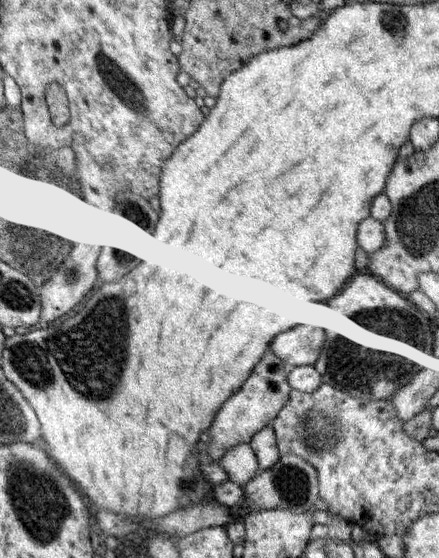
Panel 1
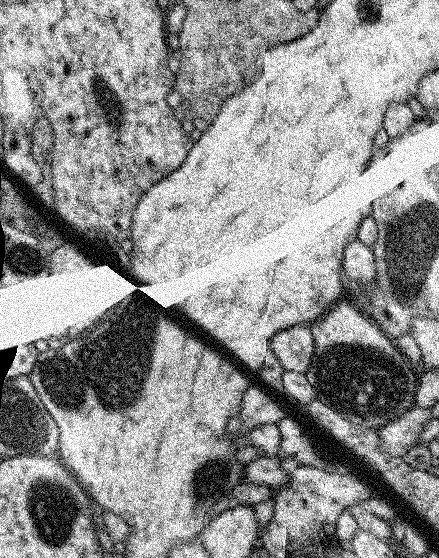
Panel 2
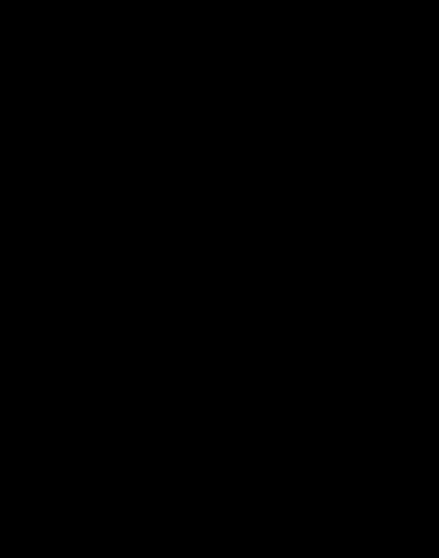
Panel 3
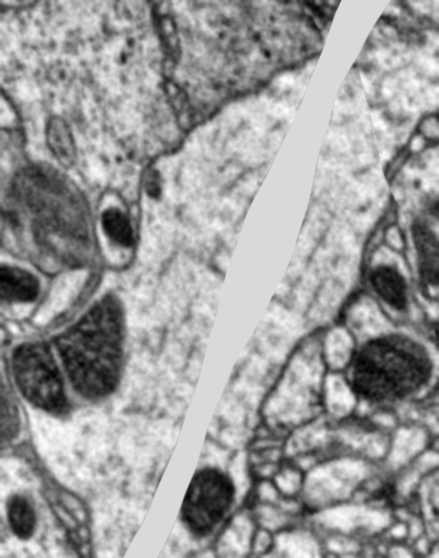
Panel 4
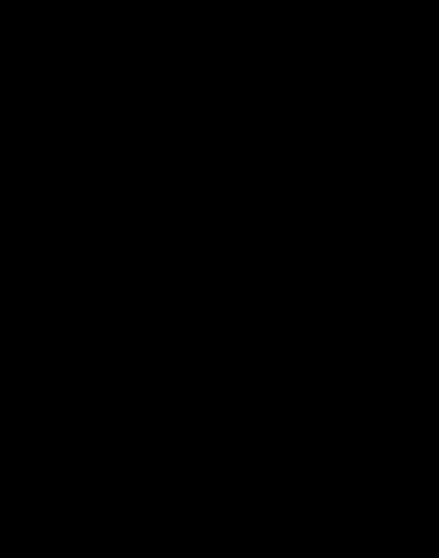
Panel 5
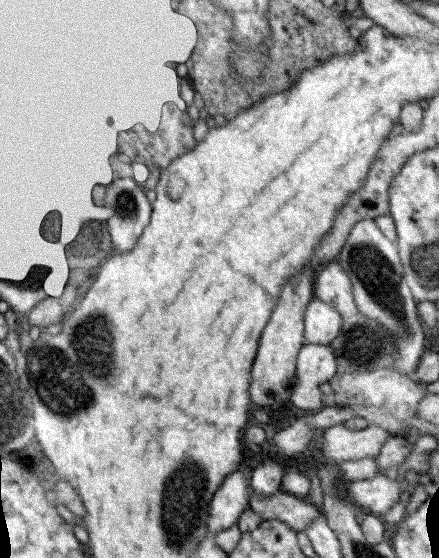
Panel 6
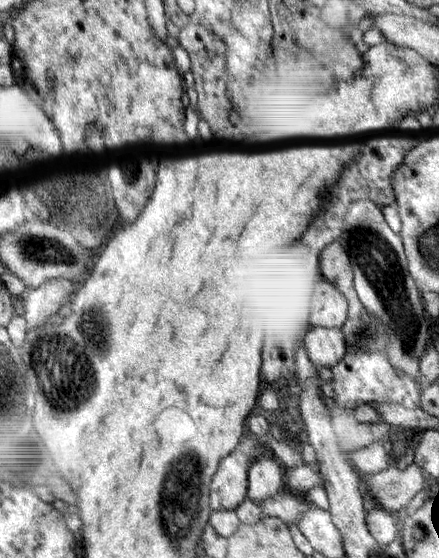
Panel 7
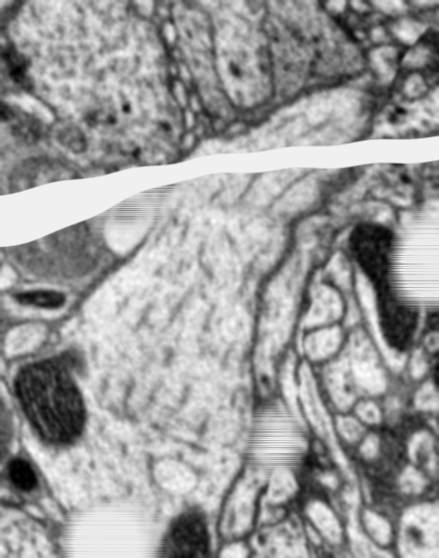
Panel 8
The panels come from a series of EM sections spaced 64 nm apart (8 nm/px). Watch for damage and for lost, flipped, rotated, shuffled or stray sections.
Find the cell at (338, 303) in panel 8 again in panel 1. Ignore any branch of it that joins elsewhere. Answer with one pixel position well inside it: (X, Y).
(298, 347)

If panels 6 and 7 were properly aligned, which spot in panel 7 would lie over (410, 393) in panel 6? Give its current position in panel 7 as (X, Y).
(414, 387)

